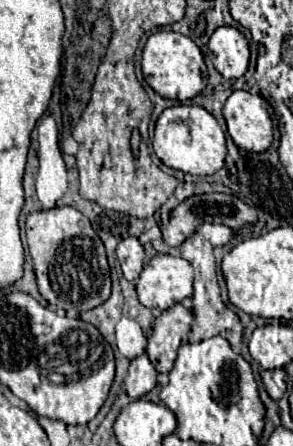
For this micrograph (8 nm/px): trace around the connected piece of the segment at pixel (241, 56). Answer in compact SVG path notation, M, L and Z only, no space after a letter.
M218 27L210 41L208 51L212 65L224 79L238 79L248 69L250 49L246 37L234 27Z

